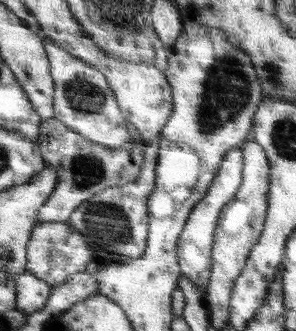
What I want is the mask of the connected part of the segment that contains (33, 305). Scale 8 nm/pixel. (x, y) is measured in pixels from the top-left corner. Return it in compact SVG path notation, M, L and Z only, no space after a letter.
M25 272L17 278L17 310L28 315L45 307L52 294L50 284Z

